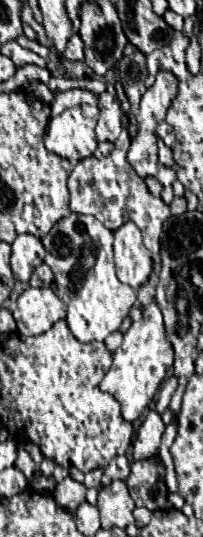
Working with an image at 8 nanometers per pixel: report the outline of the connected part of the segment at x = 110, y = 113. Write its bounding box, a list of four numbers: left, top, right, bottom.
[95,92,120,142]

